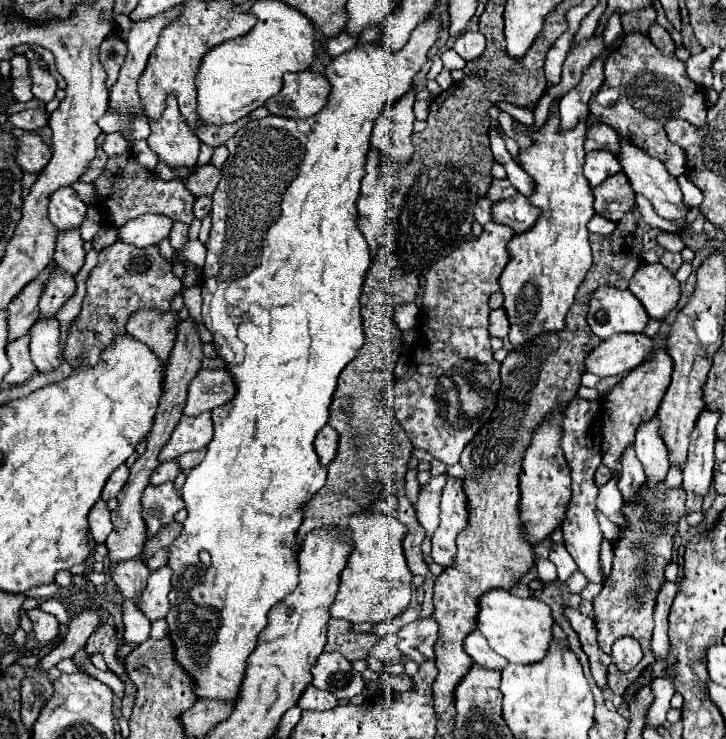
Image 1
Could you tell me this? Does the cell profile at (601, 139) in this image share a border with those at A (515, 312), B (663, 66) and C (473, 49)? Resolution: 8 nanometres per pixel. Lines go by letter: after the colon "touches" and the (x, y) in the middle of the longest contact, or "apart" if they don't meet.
A: touches (585, 139)
B: touches (610, 127)
C: apart

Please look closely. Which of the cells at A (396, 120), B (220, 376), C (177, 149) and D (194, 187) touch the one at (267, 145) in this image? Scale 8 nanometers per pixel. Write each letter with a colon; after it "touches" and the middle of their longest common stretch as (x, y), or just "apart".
A: touches (382, 112)
B: touches (233, 395)
C: apart
D: touches (218, 183)

